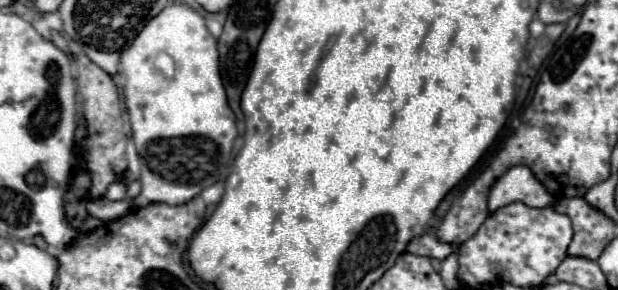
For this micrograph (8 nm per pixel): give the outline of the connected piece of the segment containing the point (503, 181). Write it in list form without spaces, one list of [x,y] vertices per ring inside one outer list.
[[[514,166],[492,186],[488,208],[490,212],[496,212],[500,206],[508,206],[512,202],[524,202],[526,206],[540,208],[550,206],[552,196],[526,166]]]

